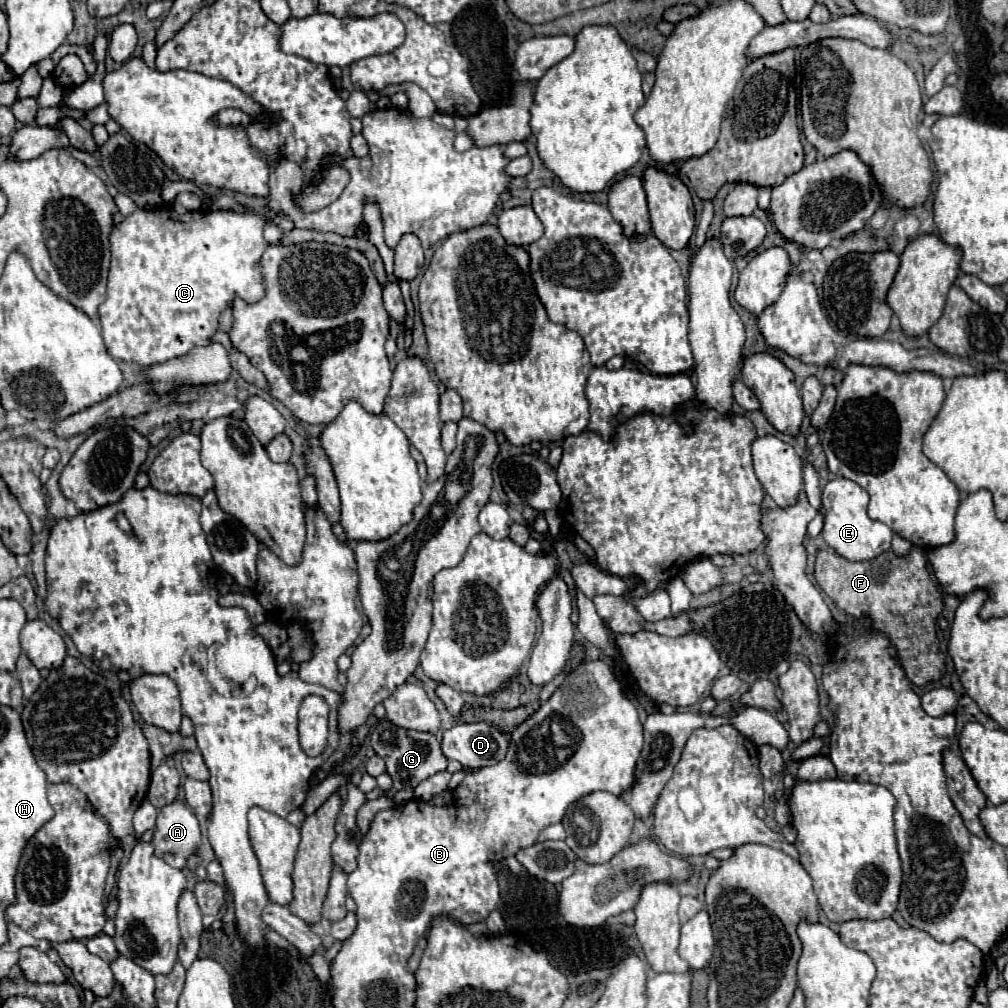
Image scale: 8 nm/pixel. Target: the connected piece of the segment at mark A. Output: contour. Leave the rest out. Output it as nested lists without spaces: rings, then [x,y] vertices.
[[[179,800],[159,808],[151,840],[157,858],[165,860],[173,868],[183,868],[187,858],[197,850],[199,842],[199,822],[191,808]]]

